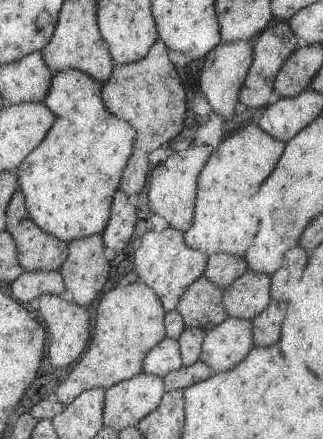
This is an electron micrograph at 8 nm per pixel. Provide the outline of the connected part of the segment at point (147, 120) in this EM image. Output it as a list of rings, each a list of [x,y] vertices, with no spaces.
[[[157,39],[143,59],[125,65],[114,63],[110,78],[101,87],[104,108],[118,119],[128,121],[135,130],[132,154],[122,171],[118,188],[127,197],[142,190],[150,176],[148,171],[153,170],[147,156],[183,135],[186,113],[184,87],[174,65],[168,60],[168,51],[166,45]]]

